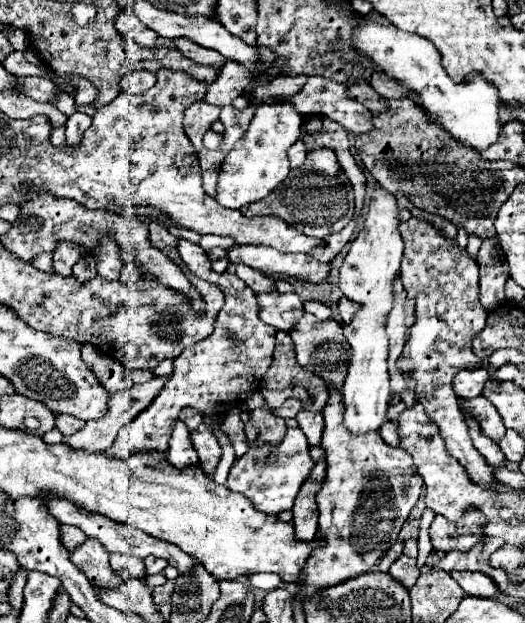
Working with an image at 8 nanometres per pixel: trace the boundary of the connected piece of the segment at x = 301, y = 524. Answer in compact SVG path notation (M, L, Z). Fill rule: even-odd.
M311 447L311 459L315 461L309 479L305 479L295 505L293 505L293 525L297 539L311 541L317 535L317 503L315 495L325 481L325 451L321 447Z

